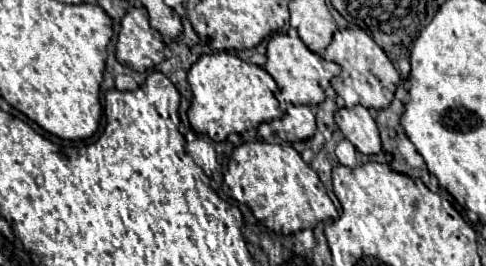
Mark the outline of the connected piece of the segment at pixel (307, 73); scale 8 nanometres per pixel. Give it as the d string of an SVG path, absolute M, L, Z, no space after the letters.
M290 25L286 33L278 33L268 41L268 63L266 71L278 87L275 97L278 101L285 101L293 105L318 105L325 100L325 89L330 86L331 80L341 73L339 65L328 62L319 55L312 53L306 43L302 43L294 25Z

